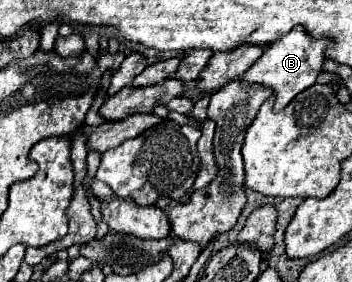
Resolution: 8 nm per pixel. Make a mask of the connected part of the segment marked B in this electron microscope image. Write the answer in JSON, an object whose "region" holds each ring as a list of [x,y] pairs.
{"region":[[[298,25],[288,35],[284,35],[280,41],[266,47],[264,55],[242,75],[246,83],[262,83],[274,89],[276,105],[274,111],[284,109],[298,93],[308,89],[316,83],[316,77],[322,71],[322,65],[326,61],[326,47],[330,47],[330,39],[310,39],[310,33]]]}

